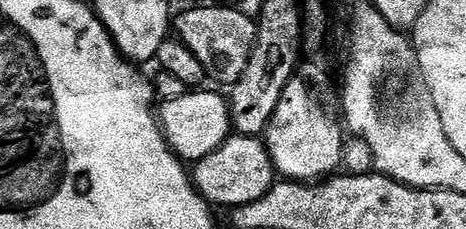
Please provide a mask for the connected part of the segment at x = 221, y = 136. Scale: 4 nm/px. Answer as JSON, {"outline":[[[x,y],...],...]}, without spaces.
{"outline":[[[189,89],[179,101],[167,101],[159,107],[159,122],[165,140],[169,142],[170,151],[177,154],[178,159],[192,165],[199,162],[207,153],[219,149],[223,141],[233,131],[233,116],[229,113],[229,101],[217,91],[206,89]]]}

